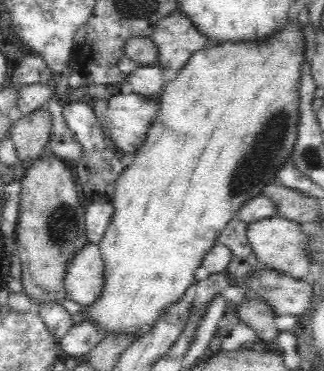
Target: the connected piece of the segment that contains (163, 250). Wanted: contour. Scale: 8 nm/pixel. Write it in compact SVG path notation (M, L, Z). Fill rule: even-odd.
M288 23L277 35L274 35L267 41L261 43L222 43L219 45L210 44L208 48L199 50L190 57L186 66L177 74L177 77L162 88L157 97L159 102L159 112L154 122L148 129L145 141L141 147L133 154L134 161L123 170L118 177L115 185L115 194L113 199L113 216L105 234L98 242L99 251L104 262L104 286L100 296L84 308L81 312L88 322L92 322L100 328L103 338L131 338L130 344L144 338L156 322L162 320L162 313L166 308L171 307L184 296L184 293L190 286L194 286L196 280L195 274L202 266L204 258L210 250L216 246L218 236L228 225L230 220L238 213L250 198L261 195L262 187L266 184L276 183L274 174L280 168L280 164L290 158L297 140L297 126L299 122L298 96L294 86L300 78L300 66L302 66L302 56L304 56L304 37L302 31L296 23Z

